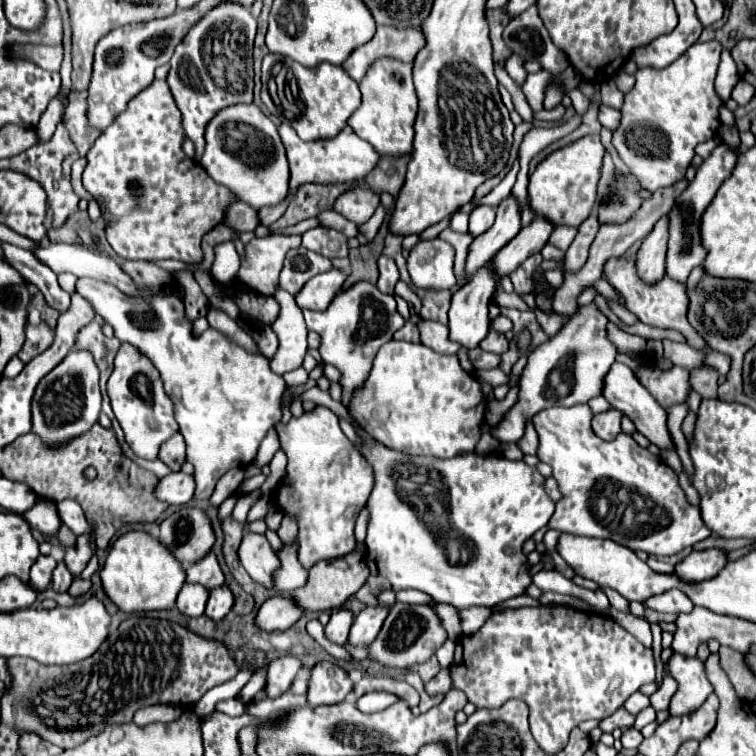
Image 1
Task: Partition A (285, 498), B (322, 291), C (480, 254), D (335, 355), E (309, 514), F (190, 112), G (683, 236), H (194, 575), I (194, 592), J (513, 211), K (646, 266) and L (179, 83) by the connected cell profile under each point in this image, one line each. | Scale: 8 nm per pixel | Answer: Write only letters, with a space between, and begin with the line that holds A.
A E
B
C J
D
F L
G
H
I
K

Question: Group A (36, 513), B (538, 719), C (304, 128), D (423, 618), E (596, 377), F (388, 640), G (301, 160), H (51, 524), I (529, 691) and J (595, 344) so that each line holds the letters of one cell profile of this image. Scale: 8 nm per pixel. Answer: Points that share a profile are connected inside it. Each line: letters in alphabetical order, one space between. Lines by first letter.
A H
B I
C
D F
E J
G

